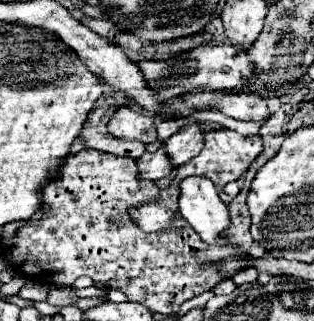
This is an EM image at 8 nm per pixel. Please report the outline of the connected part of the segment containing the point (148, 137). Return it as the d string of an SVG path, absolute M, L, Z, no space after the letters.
M121 107L115 111L107 125L109 133L113 137L123 137L123 139L139 139L143 143L151 143L157 139L155 131L155 119L139 113L135 107Z

